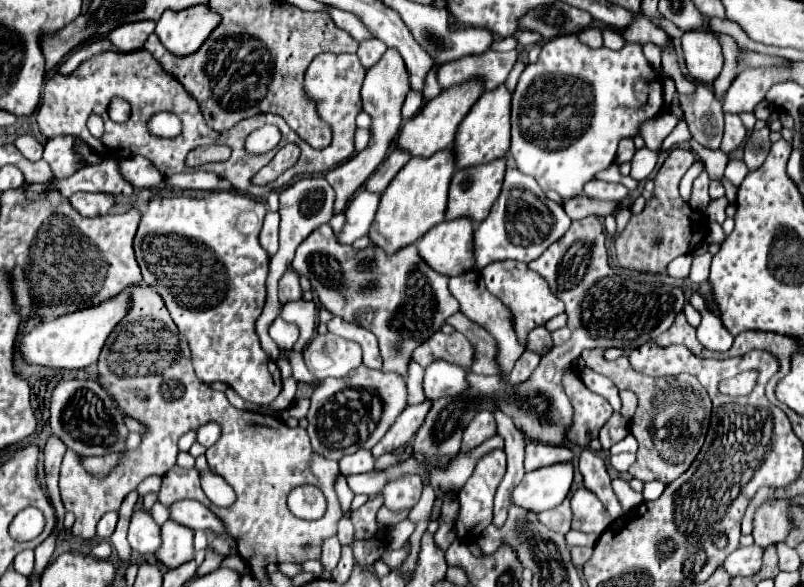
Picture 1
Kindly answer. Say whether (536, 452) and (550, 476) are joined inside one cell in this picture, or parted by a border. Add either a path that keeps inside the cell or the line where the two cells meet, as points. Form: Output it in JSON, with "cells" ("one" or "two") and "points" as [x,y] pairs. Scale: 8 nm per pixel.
{"cells":"two","points":[[526,472],[536,471],[537,469],[545,468],[548,466],[555,466],[559,463],[572,462]]}

